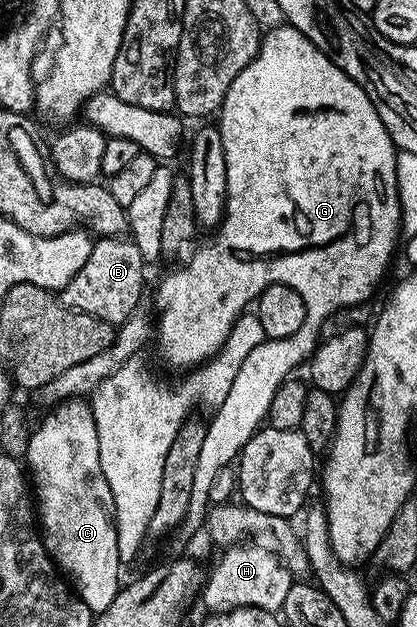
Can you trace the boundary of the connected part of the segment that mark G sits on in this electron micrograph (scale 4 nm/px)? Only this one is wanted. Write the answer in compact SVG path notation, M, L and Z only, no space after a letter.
M285 25L283 27L270 27L263 32L260 48L256 54L256 59L234 77L234 82L230 89L226 89L226 97L222 101L218 112L218 126L222 133L222 149L226 149L226 189L228 190L228 203L224 207L224 219L219 227L215 228L213 237L209 243L201 242L188 256L186 262L177 271L172 271L160 284L155 284L155 314L158 318L154 323L154 339L160 342L160 355L172 367L192 367L204 365L211 360L212 356L220 353L221 347L232 332L232 327L236 324L236 318L245 314L260 298L270 285L290 285L302 297L306 305L306 321L298 333L294 333L290 339L278 339L266 341L262 346L256 347L250 357L238 369L238 374L234 377L234 382L230 385L230 391L226 395L222 405L215 408L214 417L207 422L202 439L201 452L198 453L197 466L194 468L194 484L190 489L189 508L186 509L186 517L177 527L174 537L182 542L188 542L200 529L205 526L207 514L210 510L209 493L211 482L214 481L215 474L221 468L231 466L238 458L242 448L250 437L256 434L268 416L270 402L274 399L274 393L282 385L282 381L289 378L295 369L309 362L313 351L318 346L321 338L320 326L327 324L332 316L346 307L358 307L367 304L367 299L376 291L376 286L384 279L384 270L388 267L388 262L392 259L392 254L396 251L396 238L401 238L400 229L400 202L398 201L398 189L396 188L396 156L398 148L393 143L382 117L374 109L370 97L362 88L344 72L339 65L334 62L314 41L310 41L296 27Z

